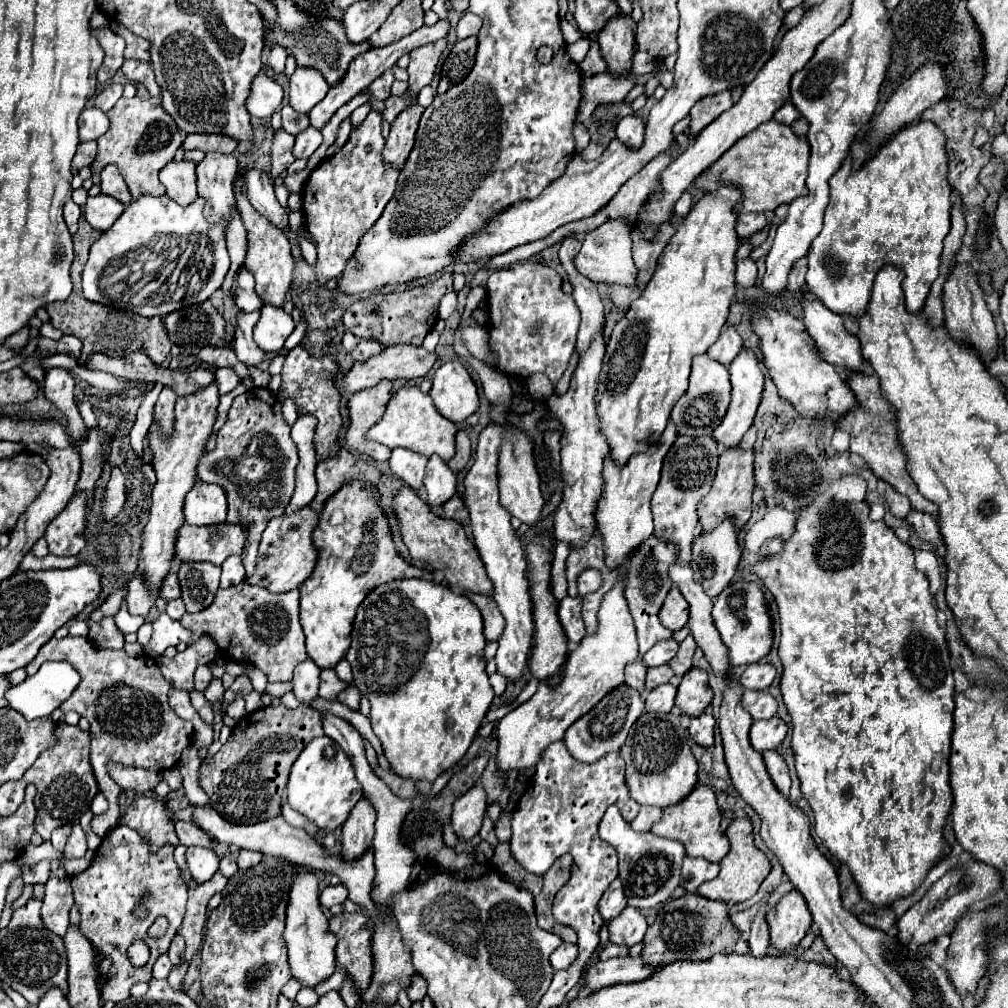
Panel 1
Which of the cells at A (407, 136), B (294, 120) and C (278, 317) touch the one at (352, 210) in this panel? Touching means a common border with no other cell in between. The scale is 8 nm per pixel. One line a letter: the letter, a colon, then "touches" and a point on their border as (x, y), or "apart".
A: touches (384, 161)
B: apart
C: apart

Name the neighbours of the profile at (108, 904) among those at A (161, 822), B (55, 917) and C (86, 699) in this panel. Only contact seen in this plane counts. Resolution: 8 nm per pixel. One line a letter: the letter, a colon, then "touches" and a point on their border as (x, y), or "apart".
A: touches (145, 838)
B: touches (72, 891)
C: touches (110, 831)

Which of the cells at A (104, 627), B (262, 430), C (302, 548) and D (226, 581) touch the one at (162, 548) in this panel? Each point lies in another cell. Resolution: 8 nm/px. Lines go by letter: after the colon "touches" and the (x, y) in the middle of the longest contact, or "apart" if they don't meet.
A: apart
B: touches (196, 467)
C: apart
D: apart

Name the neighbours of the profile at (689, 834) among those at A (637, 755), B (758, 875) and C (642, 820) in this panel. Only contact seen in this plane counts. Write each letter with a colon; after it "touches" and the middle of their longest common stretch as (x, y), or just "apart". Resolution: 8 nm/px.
A: touches (682, 799)
B: touches (729, 846)
C: touches (658, 821)

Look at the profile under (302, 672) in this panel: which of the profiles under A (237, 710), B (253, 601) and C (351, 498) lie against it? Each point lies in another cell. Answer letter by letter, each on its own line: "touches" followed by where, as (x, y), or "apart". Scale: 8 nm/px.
A: apart
B: touches (297, 666)
C: touches (314, 663)

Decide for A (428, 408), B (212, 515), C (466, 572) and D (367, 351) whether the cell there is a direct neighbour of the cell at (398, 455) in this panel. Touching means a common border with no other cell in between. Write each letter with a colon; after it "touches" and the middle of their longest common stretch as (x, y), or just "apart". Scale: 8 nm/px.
A: touches (411, 451)
B: apart
C: touches (411, 488)
D: apart

